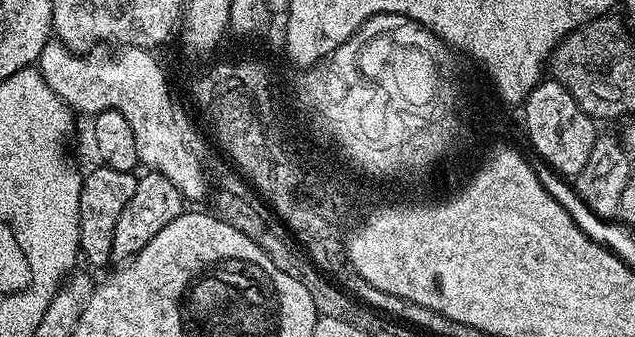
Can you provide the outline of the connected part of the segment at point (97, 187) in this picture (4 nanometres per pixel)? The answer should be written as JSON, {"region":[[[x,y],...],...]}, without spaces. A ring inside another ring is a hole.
{"region":[[[98,167],[83,176],[79,195],[79,250],[82,259],[87,259],[92,264],[92,269],[103,268],[112,263],[113,230],[117,230],[117,218],[121,218],[121,210],[129,206],[129,198],[133,198],[133,190],[137,190],[139,181],[135,172]]]}

